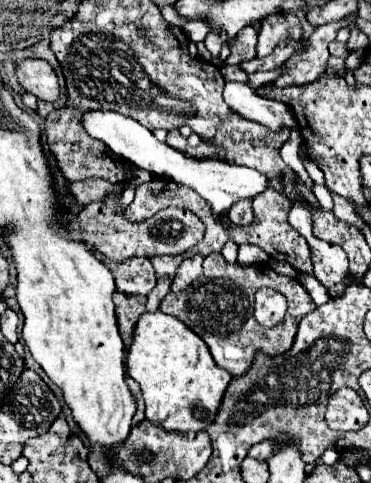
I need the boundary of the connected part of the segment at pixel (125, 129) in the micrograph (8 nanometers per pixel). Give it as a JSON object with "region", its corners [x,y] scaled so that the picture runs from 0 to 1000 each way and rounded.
{"region":[[[229,228],[218,236],[218,261],[245,286],[278,294],[294,311],[332,323],[337,331],[348,331],[369,348],[385,348],[385,352],[396,352],[429,369],[456,369],[466,377],[488,377],[488,381],[531,393],[531,402],[542,402],[569,422],[574,443],[612,439],[617,427],[633,422],[639,414],[687,410],[693,402],[714,398],[714,389],[725,389],[725,373],[698,352],[639,344],[639,340],[623,340],[606,331],[504,327],[493,315],[429,294],[391,261],[369,257],[358,244],[332,240],[321,232]]]}

